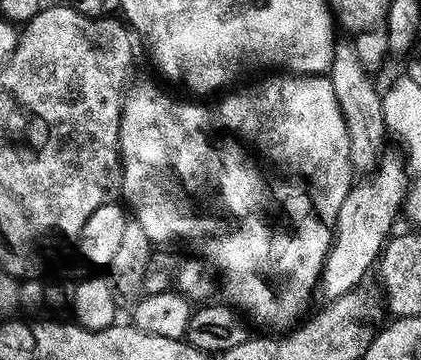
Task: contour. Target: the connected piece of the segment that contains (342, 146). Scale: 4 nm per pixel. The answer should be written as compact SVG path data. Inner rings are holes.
M279 70L279 71L276 71L276 72L275 72L275 73L274 73L274 74L267 74L267 75L264 75L264 76L267 76L267 77L265 77L265 78L264 78L264 80L255 80L255 81L253 81L253 82L252 82L252 84L247 84L247 85L245 85L245 86L244 86L244 88L239 88L239 89L237 89L237 90L236 90L236 92L231 92L231 91L228 91L228 92L227 92L227 93L226 93L226 94L223 94L223 95L227 95L227 94L228 94L228 96L223 96L223 95L220 95L220 96L219 96L219 97L218 97L218 98L215 98L215 99L219 99L219 98L220 98L220 100L215 100L215 101L213 101L213 102L212 102L212 104L198 104L198 102L197 102L197 101L195 101L195 100L198 100L198 99L195 99L195 98L187 98L187 99L191 99L191 100L178 100L178 98L177 98L177 97L175 97L175 96L170 96L170 94L169 94L169 93L167 93L167 92L162 92L162 90L161 90L161 89L159 89L159 88L158 88L158 86L157 86L157 85L155 85L155 84L150 84L150 82L149 82L149 81L147 81L147 80L143 80L143 81L141 81L141 82L140 82L140 84L135 84L135 83L132 83L132 84L131 84L131 85L130 85L130 87L128 87L128 88L127 88L127 89L126 89L126 92L125 92L125 99L124 99L124 102L123 102L123 117L122 117L122 118L121 118L121 130L120 130L120 131L119 131L119 156L120 156L120 158L121 158L121 159L122 159L122 160L123 160L123 183L122 183L122 185L121 185L121 196L122 196L122 199L124 199L124 198L125 198L125 199L127 199L127 204L128 204L128 206L129 206L129 207L131 207L131 213L130 213L130 215L131 215L131 216L132 216L132 217L133 217L133 219L135 219L135 220L136 220L136 221L137 221L137 222L141 222L141 226L145 226L145 234L149 234L149 238L150 238L150 239L151 239L151 243L152 243L152 245L155 245L155 246L175 246L175 245L171 245L171 244L188 244L188 246L189 246L189 247L191 247L191 248L192 248L192 250L193 250L193 251L195 251L195 252L192 252L192 253L194 253L194 255L195 255L195 256L196 256L196 257L199 257L199 258L202 258L202 259L203 259L203 260L204 260L204 261L206 261L206 263L208 263L208 264L210 264L210 265L211 265L211 267L212 267L212 268L214 268L214 269L216 269L216 270L218 270L218 271L219 271L219 272L220 272L220 273L221 273L221 292L224 292L224 294L225 294L225 295L227 295L227 296L228 296L228 297L227 297L227 296L224 296L224 297L226 297L226 299L227 299L227 300L228 300L228 301L230 301L230 303L231 303L231 304L232 304L232 305L234 305L234 307L236 307L236 308L238 308L238 309L239 309L239 311L240 311L240 312L242 312L242 313L243 313L243 315L244 315L244 317L246 317L246 319L247 319L247 320L248 320L248 321L251 321L251 322L254 322L254 320L256 320L256 322L257 322L257 323L259 323L259 324L260 324L260 326L261 326L261 327L263 327L263 328L260 328L260 329L263 329L263 330L275 330L275 329L271 329L271 328L283 328L283 329L279 329L279 330L287 330L287 329L290 329L290 328L291 328L291 327L292 327L292 326L295 326L295 325L298 325L298 324L299 324L299 323L300 323L300 320L301 320L301 317L302 317L302 316L303 316L303 315L304 315L304 313L306 313L306 312L307 312L307 311L308 311L308 309L307 309L307 310L306 310L306 308L307 308L307 303L309 303L309 302L310 302L310 300L311 300L311 295L313 295L313 294L314 294L314 292L317 292L317 289L318 289L318 288L319 288L319 287L320 287L320 284L321 284L321 277L322 277L322 275L323 275L323 264L324 264L324 263L325 263L325 261L327 261L327 255L328 255L328 254L329 254L329 250L330 250L330 249L331 249L331 242L332 242L332 240L334 240L334 238L335 238L335 223L336 223L336 222L337 222L337 212L338 212L338 211L339 211L339 210L341 210L341 202L345 202L345 194L349 194L349 190L350 190L350 189L351 189L351 185L352 185L352 183L353 183L353 169L352 169L352 166L351 166L351 159L350 159L350 158L349 158L349 130L348 130L348 129L347 129L347 126L346 126L346 122L345 122L345 118L344 118L344 117L343 117L343 116L342 116L342 110L341 110L341 106L339 106L339 105L338 105L338 102L337 102L337 95L336 95L336 94L334 94L334 90L333 90L333 86L332 86L332 85L331 85L331 82L330 82L330 80L328 80L328 77L327 77L327 76L326 76L326 75L321 75L321 76L305 76L305 75L302 75L302 74L296 74L296 73L294 73L294 72L284 72L284 71L282 71L282 70Z

